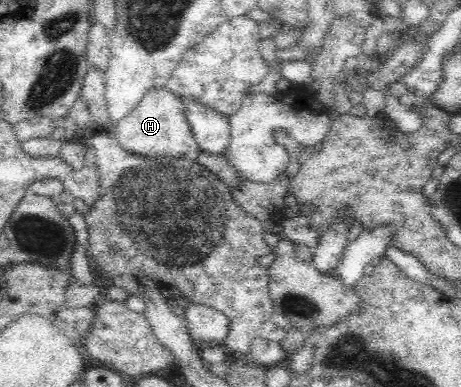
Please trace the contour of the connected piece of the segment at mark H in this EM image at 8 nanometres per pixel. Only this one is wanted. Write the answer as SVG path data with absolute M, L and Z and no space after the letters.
M155 86L145 92L139 104L115 123L115 138L125 150L150 159L193 155L197 153L198 146L187 120L184 100L166 86Z

